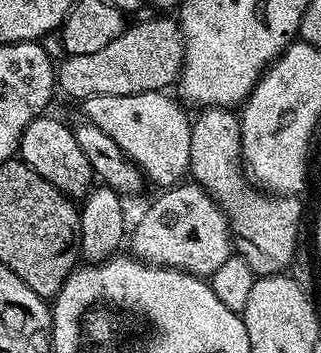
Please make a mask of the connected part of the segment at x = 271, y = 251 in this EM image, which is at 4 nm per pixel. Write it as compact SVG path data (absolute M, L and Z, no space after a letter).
M206 108L196 114L191 120L189 176L225 213L236 255L243 257L258 276L284 273L294 263L297 252L300 199L270 194L251 183L241 158L241 121L233 108Z

